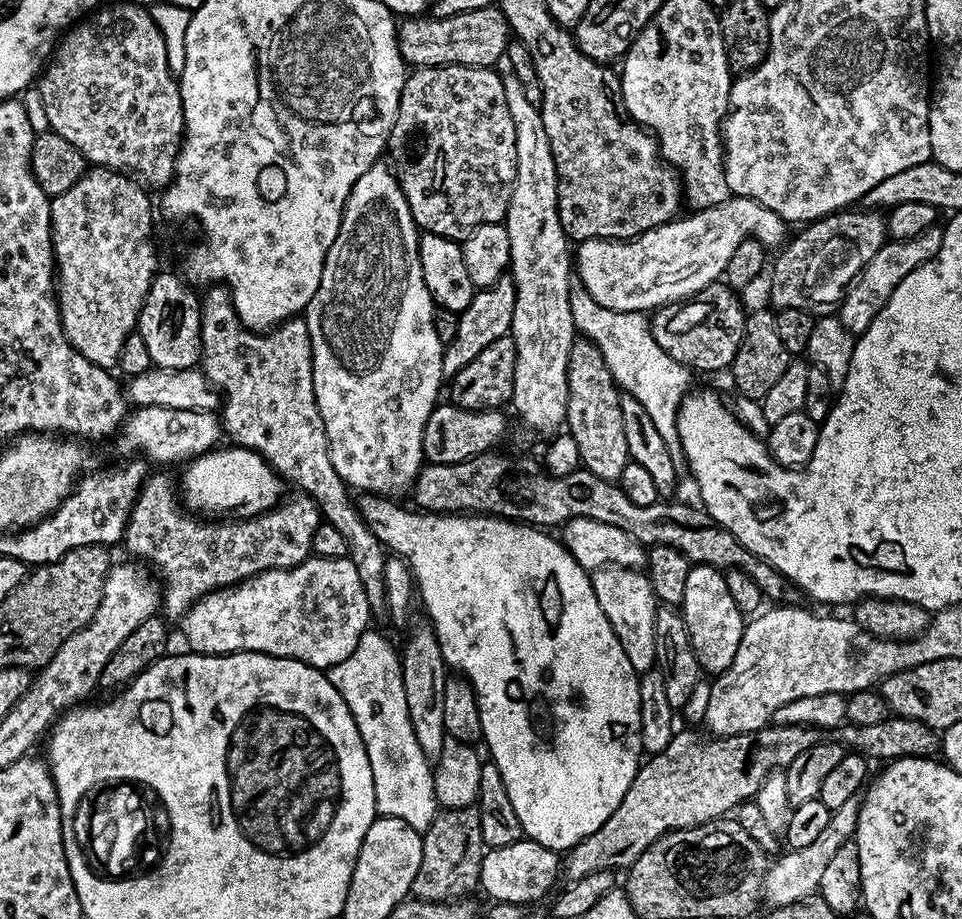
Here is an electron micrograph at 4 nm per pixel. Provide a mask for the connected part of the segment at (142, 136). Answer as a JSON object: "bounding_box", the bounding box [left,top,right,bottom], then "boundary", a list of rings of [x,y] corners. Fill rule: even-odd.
{"bounding_box":[39,4,184,190],"boundary":[[[112,4],[109,8],[97,7],[91,14],[85,15],[83,19],[71,25],[61,35],[39,80],[40,100],[44,103],[44,116],[48,119],[47,127],[51,131],[62,134],[62,138],[66,138],[66,142],[70,142],[70,146],[75,146],[84,155],[85,161],[89,165],[114,168],[117,172],[131,174],[152,190],[155,188],[163,190],[171,184],[172,176],[176,173],[176,159],[180,153],[180,146],[184,142],[184,111],[182,110],[180,85],[166,54],[164,35],[161,34],[160,27],[154,22],[152,13],[147,7],[139,8],[136,4]]]}

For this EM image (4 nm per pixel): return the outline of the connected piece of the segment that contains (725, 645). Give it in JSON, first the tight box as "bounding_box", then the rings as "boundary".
{"bounding_box":[678,564,746,673],"boundary":[[[705,564],[689,567],[686,574],[686,594],[678,607],[684,613],[690,646],[694,650],[694,658],[698,658],[701,673],[725,672],[730,662],[734,662],[734,654],[738,654],[738,642],[742,642],[746,616],[738,610],[738,606],[734,606],[734,598],[730,598],[724,572]]]}

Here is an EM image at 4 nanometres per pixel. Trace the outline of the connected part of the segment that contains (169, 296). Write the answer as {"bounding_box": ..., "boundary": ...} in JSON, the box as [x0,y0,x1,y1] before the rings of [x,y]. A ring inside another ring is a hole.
{"bounding_box":[138,271,201,370],"boundary":[[[157,271],[140,311],[138,331],[146,342],[146,350],[150,350],[150,358],[155,367],[169,368],[170,370],[186,370],[187,368],[197,367],[200,364],[201,297],[199,295],[195,296],[192,293],[195,291],[177,273],[176,276],[172,272]]]}

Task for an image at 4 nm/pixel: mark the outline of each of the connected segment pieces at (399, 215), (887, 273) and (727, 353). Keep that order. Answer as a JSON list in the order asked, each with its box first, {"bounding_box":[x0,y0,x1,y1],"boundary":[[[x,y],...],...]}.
[{"bounding_box":[302,162,445,498],"boundary":[[[384,162],[372,164],[370,170],[366,170],[366,174],[362,174],[362,178],[358,178],[358,182],[354,182],[352,193],[348,195],[348,201],[344,207],[338,238],[334,238],[334,242],[326,254],[326,262],[322,270],[322,282],[318,282],[318,290],[314,290],[314,298],[310,298],[308,307],[302,313],[302,319],[308,323],[310,346],[312,347],[314,398],[318,402],[318,414],[322,414],[322,422],[326,426],[330,462],[334,462],[334,470],[338,470],[338,474],[345,484],[353,489],[360,488],[356,490],[375,492],[389,498],[400,498],[403,492],[405,495],[411,489],[412,483],[416,481],[416,475],[419,474],[425,463],[422,434],[433,408],[441,399],[440,380],[445,379],[442,370],[445,345],[441,344],[432,325],[434,301],[430,290],[426,290],[426,282],[422,278],[421,235],[421,229],[416,227],[414,218],[410,214],[406,194],[402,194],[400,181],[396,179],[395,171]]]},{"bounding_box":[838,226,943,334],"boundary":[[[937,226],[930,230],[922,230],[922,234],[918,234],[918,238],[889,239],[884,243],[878,250],[878,254],[874,254],[874,258],[870,258],[870,262],[864,265],[859,276],[845,292],[844,299],[840,301],[838,315],[842,326],[846,326],[846,330],[850,330],[853,334],[864,332],[870,326],[870,322],[874,322],[874,318],[878,318],[878,310],[882,310],[882,306],[886,306],[886,302],[890,302],[890,294],[894,294],[894,290],[898,290],[898,282],[902,282],[902,278],[906,278],[906,274],[918,270],[918,266],[922,266],[922,262],[930,262],[930,258],[934,258],[934,254],[938,254],[938,250],[942,250],[943,237],[943,227]]]},{"bounding_box":[650,282,746,372],"boundary":[[[717,282],[706,286],[679,306],[655,309],[650,316],[652,336],[666,354],[689,370],[716,372],[719,368],[727,369],[734,354],[738,354],[744,333],[746,308],[740,305],[736,296],[739,295],[727,283]]]}]

